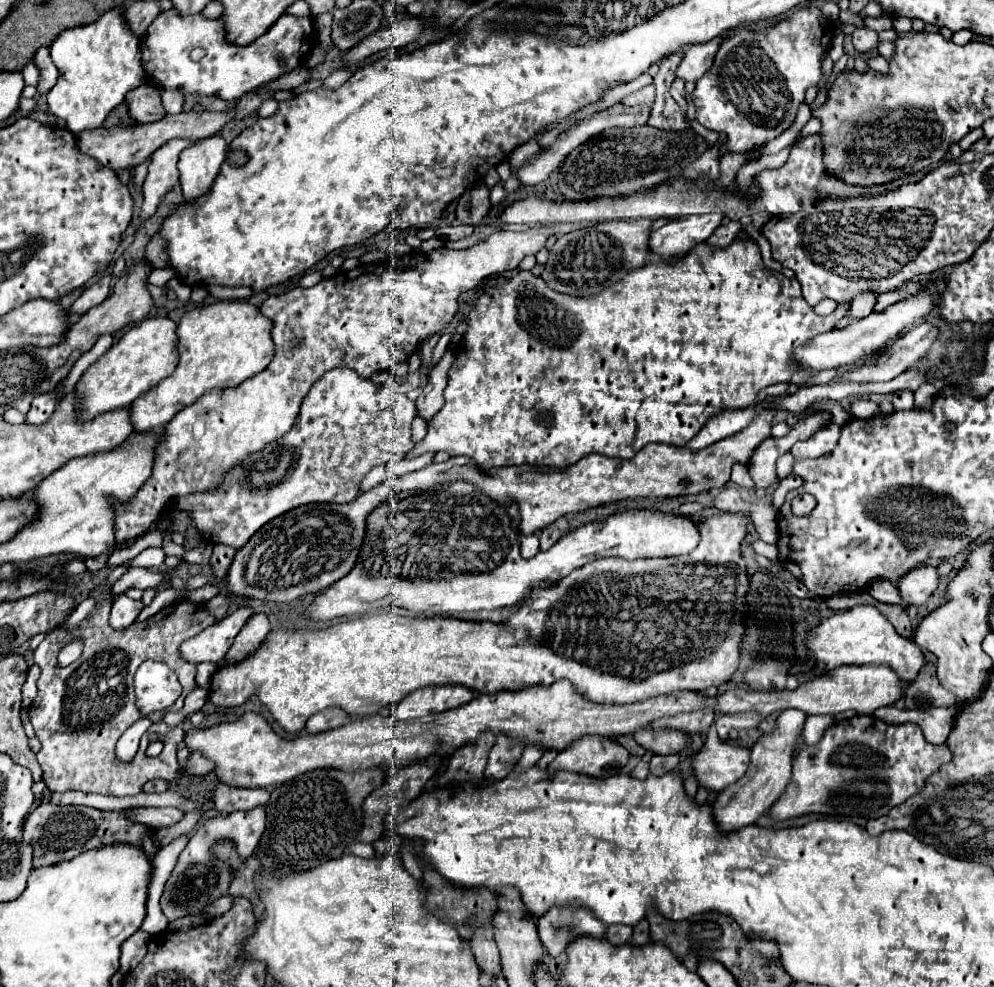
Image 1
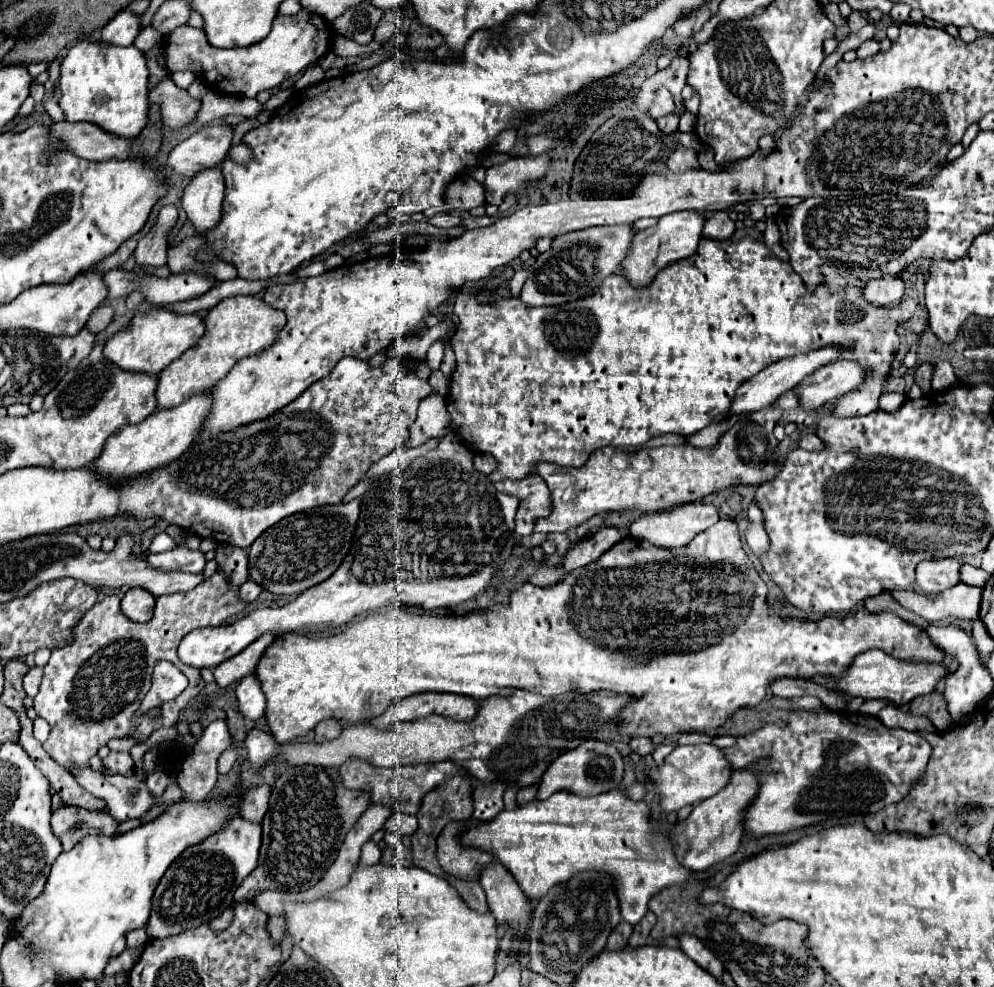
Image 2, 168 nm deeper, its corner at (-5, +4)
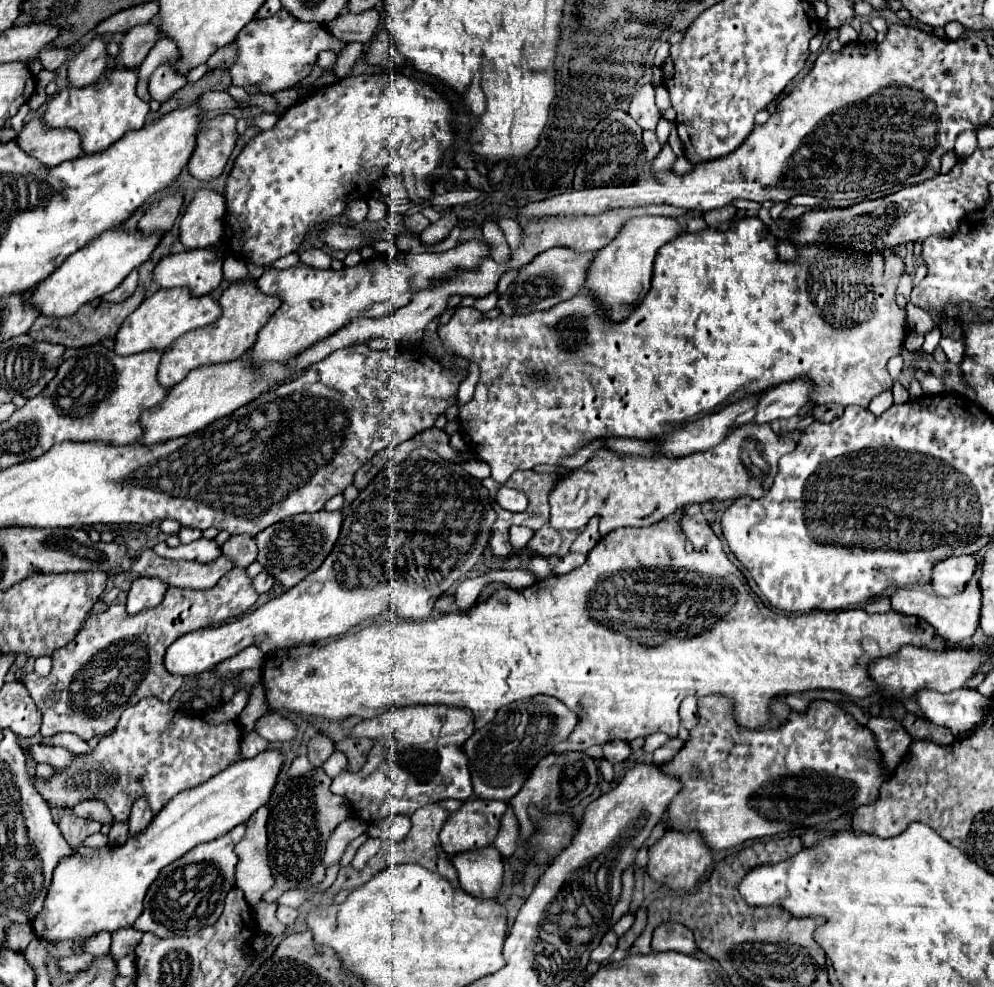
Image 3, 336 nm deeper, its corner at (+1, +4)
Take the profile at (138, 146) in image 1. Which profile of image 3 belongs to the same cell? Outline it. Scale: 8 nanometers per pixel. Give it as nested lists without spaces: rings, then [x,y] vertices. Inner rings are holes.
[[[32,118],[16,136],[20,148],[42,162],[48,168],[54,168],[66,160],[74,160],[82,150],[80,136],[72,128],[48,128],[42,118]]]

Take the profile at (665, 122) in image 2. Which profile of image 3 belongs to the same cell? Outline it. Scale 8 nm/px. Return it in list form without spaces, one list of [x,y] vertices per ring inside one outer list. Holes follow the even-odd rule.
[[[646,130],[644,132],[644,146],[646,146],[646,152],[648,152],[648,162],[660,152],[660,142],[658,142],[658,136],[654,130]]]

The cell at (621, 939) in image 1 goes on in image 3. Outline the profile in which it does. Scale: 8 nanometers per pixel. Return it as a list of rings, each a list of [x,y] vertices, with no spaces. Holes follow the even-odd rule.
[[[610,930],[610,932],[606,932],[606,936],[602,938],[600,946],[598,946],[596,950],[592,950],[590,960],[594,960],[594,962],[600,962],[600,964],[602,964],[604,960],[608,960],[608,958],[614,954],[616,946],[618,946],[618,936],[616,936],[616,932],[614,932],[614,930]]]

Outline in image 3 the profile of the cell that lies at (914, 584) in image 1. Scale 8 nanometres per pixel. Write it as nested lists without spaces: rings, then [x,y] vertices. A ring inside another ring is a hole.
[[[974,556],[946,558],[932,568],[930,586],[936,596],[954,596],[970,582],[976,568],[978,560]]]

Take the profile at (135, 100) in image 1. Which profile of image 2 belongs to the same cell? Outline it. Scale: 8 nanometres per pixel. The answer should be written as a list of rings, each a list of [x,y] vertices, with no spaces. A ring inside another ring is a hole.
[[[166,76],[156,88],[152,88],[148,98],[150,98],[150,102],[160,104],[162,120],[164,120],[166,128],[188,126],[196,118],[196,114],[202,106],[202,100],[196,100],[186,90],[178,88],[170,80],[170,76]]]

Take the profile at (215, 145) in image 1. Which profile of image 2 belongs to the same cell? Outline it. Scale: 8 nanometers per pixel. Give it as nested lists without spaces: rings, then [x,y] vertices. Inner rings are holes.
[[[218,166],[196,174],[182,196],[182,208],[198,234],[218,226],[222,218],[222,202],[224,178]]]

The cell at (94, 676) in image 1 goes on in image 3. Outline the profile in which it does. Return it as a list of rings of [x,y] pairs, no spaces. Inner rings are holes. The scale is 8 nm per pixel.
[[[232,568],[220,582],[208,590],[188,590],[188,588],[168,588],[164,594],[164,600],[152,608],[144,610],[136,616],[130,616],[122,604],[112,604],[104,612],[94,612],[84,620],[84,626],[76,640],[72,640],[68,646],[56,650],[52,654],[52,670],[48,676],[38,676],[36,672],[30,672],[22,678],[28,694],[36,702],[38,710],[42,712],[42,728],[40,734],[50,738],[58,732],[74,732],[84,742],[88,742],[94,736],[104,736],[114,730],[120,714],[124,708],[138,704],[146,696],[156,696],[162,702],[168,702],[172,694],[182,686],[184,676],[168,674],[164,668],[164,652],[166,648],[178,640],[180,636],[214,626],[218,622],[224,622],[228,618],[244,616],[252,604],[256,602],[258,594],[250,586],[250,578],[246,576],[244,568]]]

